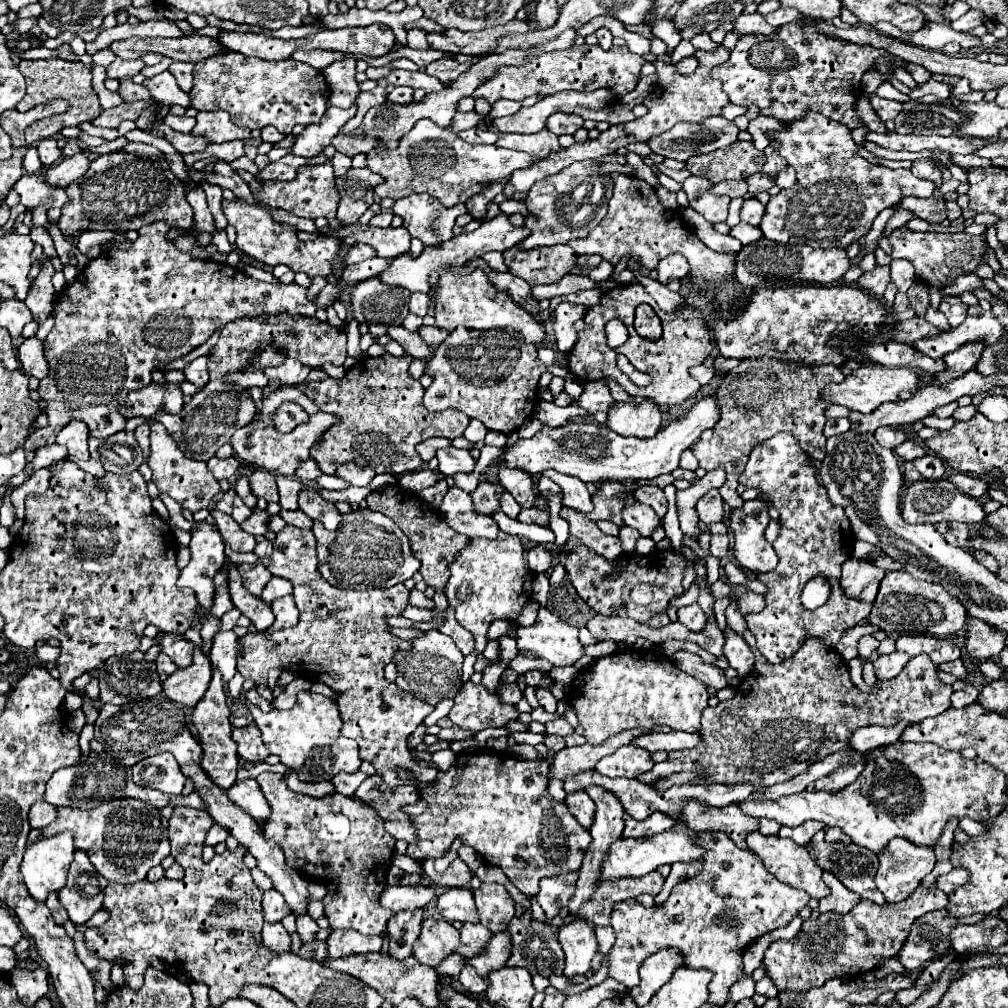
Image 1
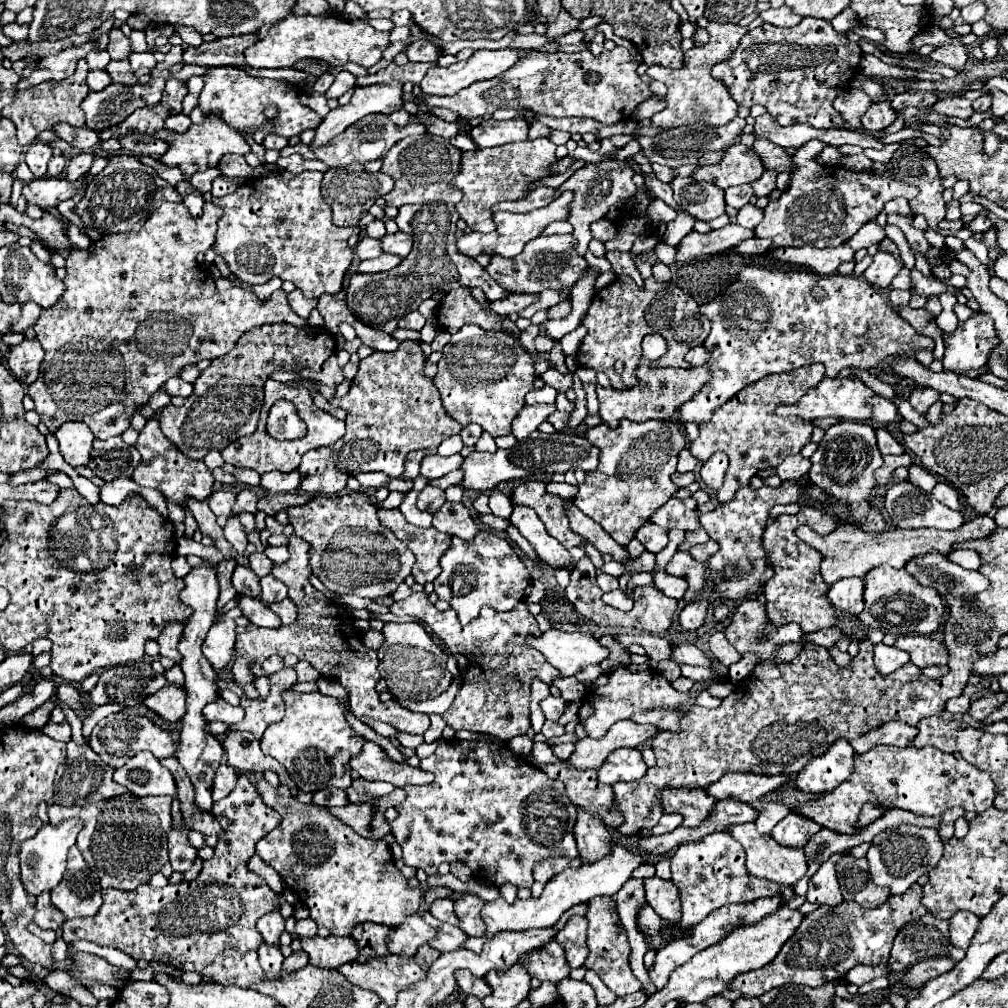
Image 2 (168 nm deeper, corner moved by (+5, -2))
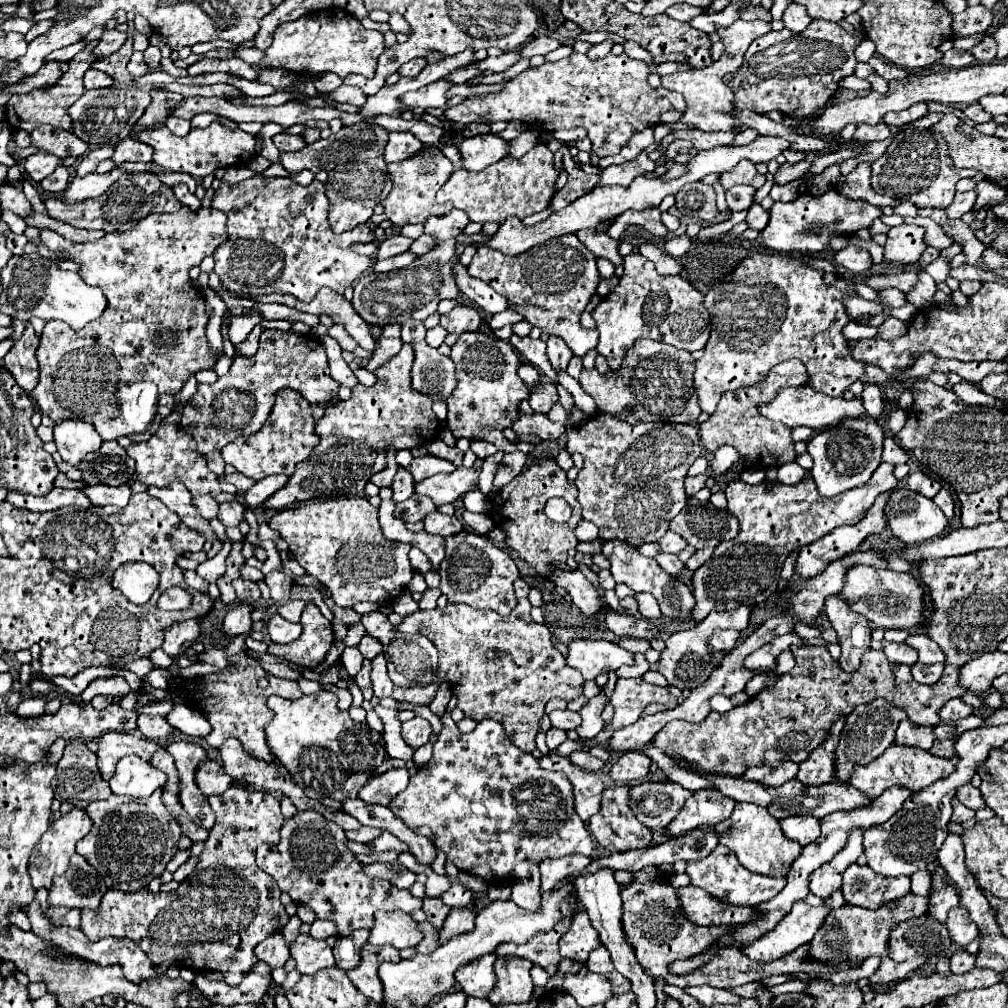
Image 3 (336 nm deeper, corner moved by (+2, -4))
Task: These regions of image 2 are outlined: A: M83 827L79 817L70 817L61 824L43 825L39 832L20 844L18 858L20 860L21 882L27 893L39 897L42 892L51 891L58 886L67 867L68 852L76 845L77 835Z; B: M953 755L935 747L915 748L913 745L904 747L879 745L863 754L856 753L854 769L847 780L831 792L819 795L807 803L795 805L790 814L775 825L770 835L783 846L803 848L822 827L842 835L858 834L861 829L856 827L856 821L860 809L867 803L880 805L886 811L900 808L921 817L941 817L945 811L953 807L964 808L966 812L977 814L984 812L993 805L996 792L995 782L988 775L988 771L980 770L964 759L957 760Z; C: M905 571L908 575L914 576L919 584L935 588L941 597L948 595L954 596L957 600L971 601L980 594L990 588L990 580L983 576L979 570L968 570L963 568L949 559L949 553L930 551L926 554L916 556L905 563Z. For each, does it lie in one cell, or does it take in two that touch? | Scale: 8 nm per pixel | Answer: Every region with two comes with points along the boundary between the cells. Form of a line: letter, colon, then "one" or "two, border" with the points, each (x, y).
A: one
B: two, border (791, 812), (812, 819), (821, 827)
C: one

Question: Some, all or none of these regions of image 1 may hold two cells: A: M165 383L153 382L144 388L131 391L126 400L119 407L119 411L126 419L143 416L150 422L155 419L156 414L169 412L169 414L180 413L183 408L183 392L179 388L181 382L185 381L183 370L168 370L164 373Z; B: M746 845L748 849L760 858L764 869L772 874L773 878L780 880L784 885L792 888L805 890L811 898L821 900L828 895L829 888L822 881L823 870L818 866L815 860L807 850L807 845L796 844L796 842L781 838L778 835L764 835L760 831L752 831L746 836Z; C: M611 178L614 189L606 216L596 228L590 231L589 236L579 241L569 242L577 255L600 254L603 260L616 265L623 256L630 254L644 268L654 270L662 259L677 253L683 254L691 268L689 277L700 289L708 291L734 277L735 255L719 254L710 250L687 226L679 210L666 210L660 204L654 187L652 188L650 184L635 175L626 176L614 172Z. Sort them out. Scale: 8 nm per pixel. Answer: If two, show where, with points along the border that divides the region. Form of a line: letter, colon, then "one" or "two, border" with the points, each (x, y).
A: one
B: one
C: one

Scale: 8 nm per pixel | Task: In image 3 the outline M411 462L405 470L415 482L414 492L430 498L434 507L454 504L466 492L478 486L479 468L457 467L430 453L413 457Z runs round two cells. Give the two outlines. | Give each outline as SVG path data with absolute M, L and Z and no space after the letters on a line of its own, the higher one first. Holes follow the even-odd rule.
M430 453L418 458L413 457L411 462L405 470L412 475L415 483L423 482L426 478L431 478L431 476L435 476L436 474L451 473L457 467L452 462L432 456Z
M456 467L451 473L441 473L414 485L414 492L430 498L434 507L454 504L470 489L477 488L479 468Z

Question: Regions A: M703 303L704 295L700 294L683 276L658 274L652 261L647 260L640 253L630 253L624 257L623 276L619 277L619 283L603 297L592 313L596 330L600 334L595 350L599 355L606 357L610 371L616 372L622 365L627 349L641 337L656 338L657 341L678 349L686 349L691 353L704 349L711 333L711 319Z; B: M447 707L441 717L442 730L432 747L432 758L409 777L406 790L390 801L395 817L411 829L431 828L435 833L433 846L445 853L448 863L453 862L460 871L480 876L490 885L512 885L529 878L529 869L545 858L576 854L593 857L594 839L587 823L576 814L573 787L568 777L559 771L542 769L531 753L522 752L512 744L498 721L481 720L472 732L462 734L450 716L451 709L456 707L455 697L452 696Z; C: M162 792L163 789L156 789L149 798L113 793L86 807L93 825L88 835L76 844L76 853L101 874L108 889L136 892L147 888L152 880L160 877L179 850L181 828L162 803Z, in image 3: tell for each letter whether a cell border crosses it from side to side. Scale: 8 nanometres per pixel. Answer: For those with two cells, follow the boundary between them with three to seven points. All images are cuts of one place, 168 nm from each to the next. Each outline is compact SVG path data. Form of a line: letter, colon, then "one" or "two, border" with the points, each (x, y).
A: one
B: one
C: one

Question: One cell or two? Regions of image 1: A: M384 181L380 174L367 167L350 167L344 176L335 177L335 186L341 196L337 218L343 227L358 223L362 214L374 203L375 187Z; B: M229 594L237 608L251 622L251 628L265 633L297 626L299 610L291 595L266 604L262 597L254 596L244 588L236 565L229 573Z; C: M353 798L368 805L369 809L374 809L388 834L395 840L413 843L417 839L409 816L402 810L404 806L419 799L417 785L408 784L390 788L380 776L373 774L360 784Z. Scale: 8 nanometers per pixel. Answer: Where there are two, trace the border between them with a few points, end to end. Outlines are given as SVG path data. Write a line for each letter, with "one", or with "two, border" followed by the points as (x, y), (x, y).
A: one
B: two, border (271, 604), (270, 607), (274, 621), (265, 631)
C: one

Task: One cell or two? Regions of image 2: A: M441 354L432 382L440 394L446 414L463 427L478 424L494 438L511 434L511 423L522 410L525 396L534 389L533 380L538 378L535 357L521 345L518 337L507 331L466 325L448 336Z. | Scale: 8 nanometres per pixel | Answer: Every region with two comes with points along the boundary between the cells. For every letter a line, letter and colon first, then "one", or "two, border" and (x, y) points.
A: one

